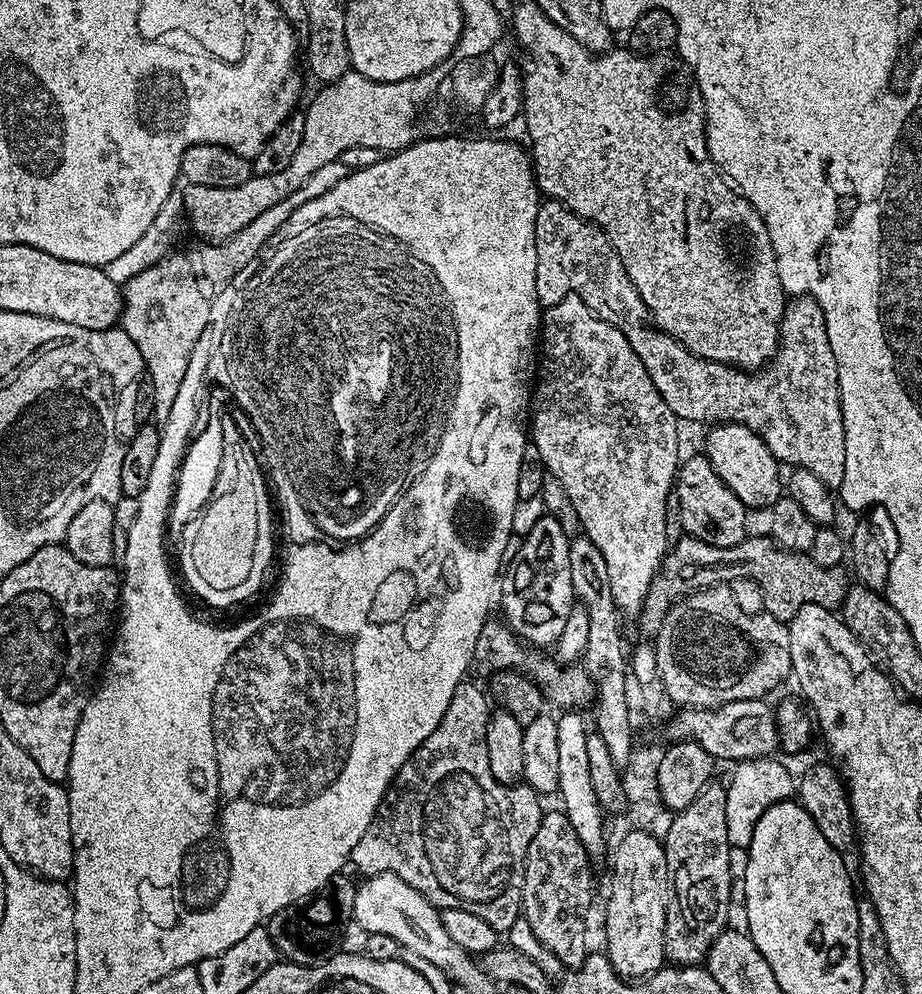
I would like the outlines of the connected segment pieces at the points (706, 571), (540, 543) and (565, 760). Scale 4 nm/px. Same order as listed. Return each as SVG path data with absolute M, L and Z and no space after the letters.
M684 534L671 550L665 552L660 568L650 582L643 611L638 616L638 622L649 632L649 637L655 638L659 634L667 612L691 592L724 586L743 576L753 579L761 587L763 611L779 620L792 620L794 614L807 604L817 604L829 610L839 609L846 591L843 567L823 568L816 565L808 554L788 552L771 535L763 535L749 535L734 546L710 546Z
M547 514L541 520L531 521L527 529L521 550L517 554L520 560L520 588L506 586L510 590L512 610L507 608L502 614L510 614L506 622L514 622L512 631L521 641L532 644L555 645L556 640L566 627L566 618L574 606L574 593L570 582L570 554L568 553L569 533L558 526L558 522Z
M568 710L556 716L558 726L558 797L562 810L570 818L570 826L574 826L574 834L582 842L589 857L597 858L604 852L604 816L605 809L598 802L598 794L594 794L594 781L590 779L590 761L586 751L586 738L589 725L584 725L584 718L578 710Z

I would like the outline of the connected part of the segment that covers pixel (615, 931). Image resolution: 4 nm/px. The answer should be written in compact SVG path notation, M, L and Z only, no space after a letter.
M631 830L616 844L616 849L612 852L612 889L608 892L608 909L604 912L604 936L608 939L608 948L606 947L606 955L612 964L612 968L616 971L617 976L625 978L643 978L653 972L659 972L665 963L664 941L666 939L665 932L670 927L670 908L668 912L667 904L670 902L670 885L668 882L668 862L667 854L664 852L664 845L657 837L652 836L643 830Z

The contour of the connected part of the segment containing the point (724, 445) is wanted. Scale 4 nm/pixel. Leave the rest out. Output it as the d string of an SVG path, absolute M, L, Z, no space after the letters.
M717 424L709 427L708 441L705 442L703 451L706 453L708 460L714 466L714 470L718 474L718 478L722 478L722 482L726 482L726 486L730 486L730 490L744 503L745 509L752 508L771 509L782 495L780 489L780 468L781 461L776 459L773 449L766 446L766 442L762 442L762 438L758 438L758 434L754 434L754 430L750 430L741 424Z

